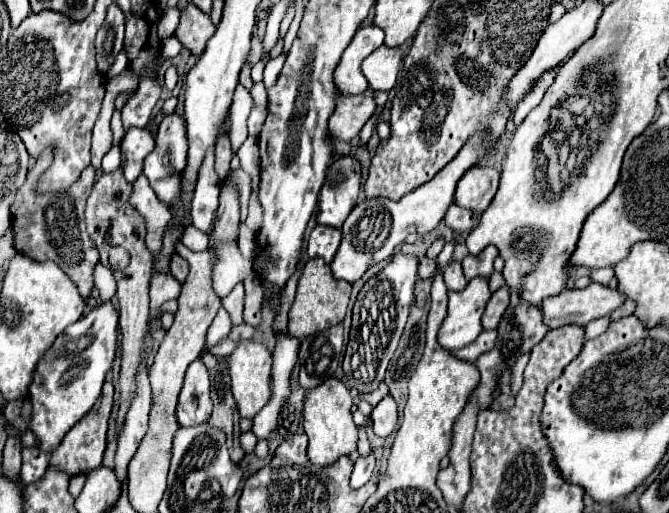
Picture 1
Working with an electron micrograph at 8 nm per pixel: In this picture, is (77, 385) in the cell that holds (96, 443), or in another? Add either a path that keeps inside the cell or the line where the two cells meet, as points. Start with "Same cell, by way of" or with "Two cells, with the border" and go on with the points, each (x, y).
Two cells, with the border (51, 453), (60, 445), (64, 436), (76, 425), (76, 422), (79, 422), (95, 406), (95, 403), (99, 401), (105, 382)

